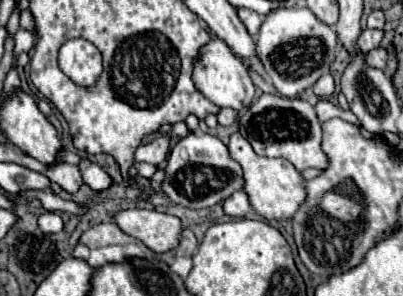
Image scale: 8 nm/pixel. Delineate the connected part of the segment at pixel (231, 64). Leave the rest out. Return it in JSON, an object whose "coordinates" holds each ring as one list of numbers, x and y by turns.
{"coordinates":[[212,38,206,46,200,48,198,56,194,58,194,72,192,72,192,80,196,84,196,88,216,106,224,108,234,108,234,110,246,110,252,100,254,100,254,84,248,76,248,68,242,64,240,58,236,58,230,48,220,40,220,38]]}

